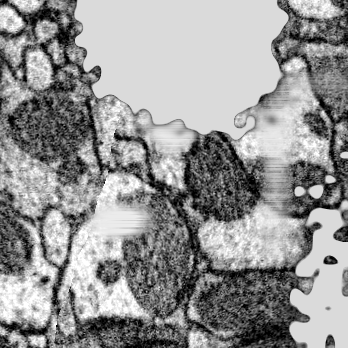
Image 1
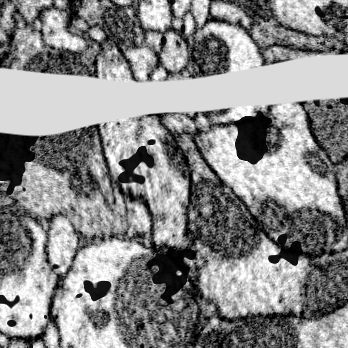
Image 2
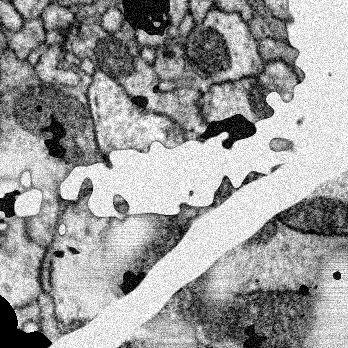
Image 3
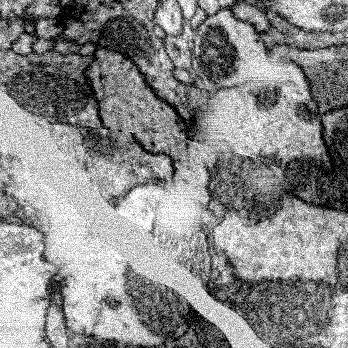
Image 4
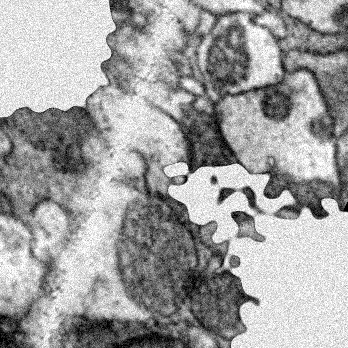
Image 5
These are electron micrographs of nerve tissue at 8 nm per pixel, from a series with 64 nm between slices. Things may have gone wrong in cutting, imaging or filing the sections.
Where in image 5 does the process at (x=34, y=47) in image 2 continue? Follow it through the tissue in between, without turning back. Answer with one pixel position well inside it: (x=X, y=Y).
(x=56, y=153)

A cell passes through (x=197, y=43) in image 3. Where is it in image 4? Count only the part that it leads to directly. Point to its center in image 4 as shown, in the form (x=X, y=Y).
(x=230, y=51)

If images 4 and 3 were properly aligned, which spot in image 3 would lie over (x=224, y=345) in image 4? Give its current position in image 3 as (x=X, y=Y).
(x=231, y=339)

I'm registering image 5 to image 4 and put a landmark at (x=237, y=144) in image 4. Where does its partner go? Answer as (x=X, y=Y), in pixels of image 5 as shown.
(x=241, y=153)

